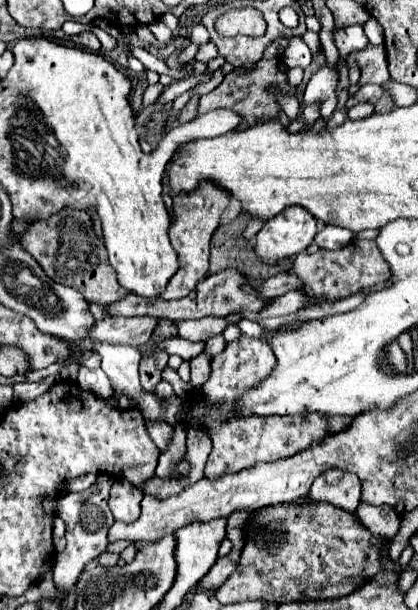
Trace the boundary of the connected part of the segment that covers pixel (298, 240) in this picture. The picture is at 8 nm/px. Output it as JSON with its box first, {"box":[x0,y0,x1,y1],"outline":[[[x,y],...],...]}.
{"box":[253,209,317,265],"outline":[[[285,209],[277,217],[263,223],[255,235],[253,251],[265,265],[277,265],[281,259],[293,257],[307,249],[317,233],[317,221],[305,209]]]}

